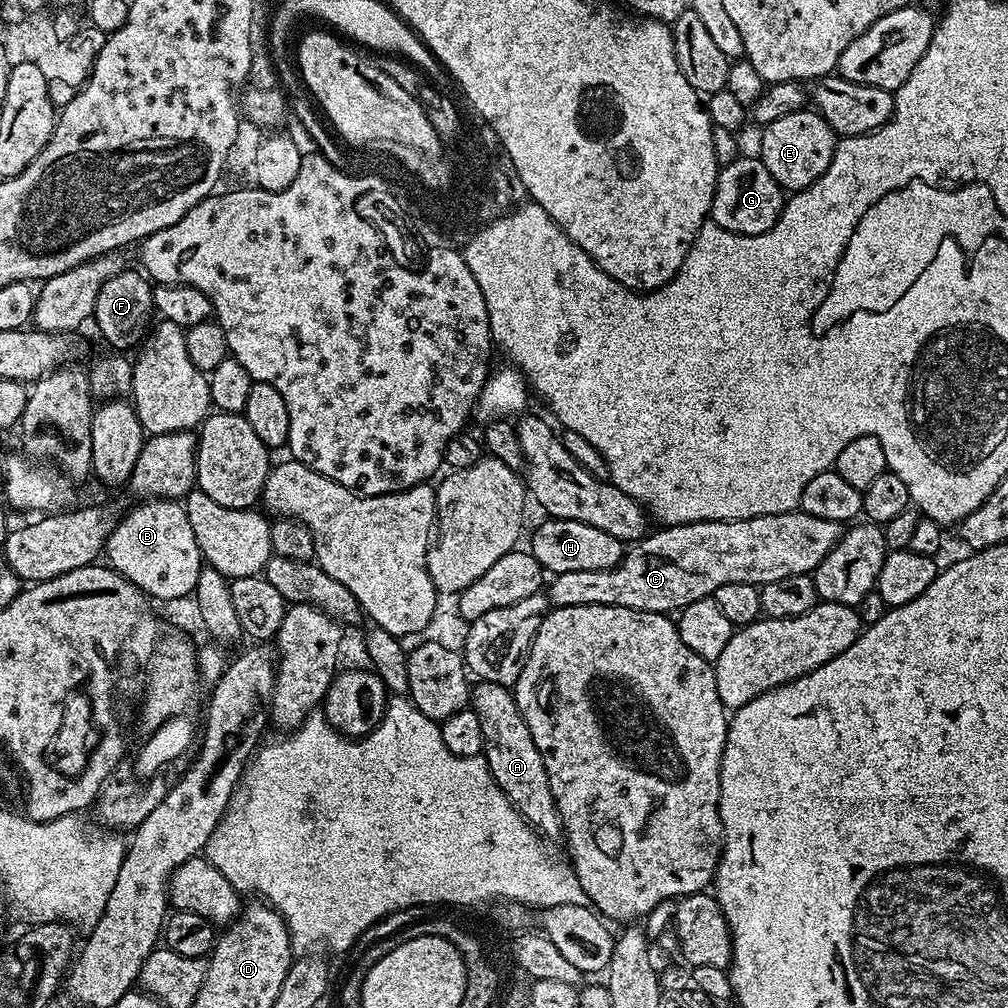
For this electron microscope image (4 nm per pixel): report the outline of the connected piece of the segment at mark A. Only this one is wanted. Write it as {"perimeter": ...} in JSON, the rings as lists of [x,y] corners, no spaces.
{"perimeter":[[[481,680],[471,689],[470,707],[474,714],[478,714],[478,722],[482,725],[482,754],[490,766],[494,782],[498,782],[506,798],[541,837],[559,837],[562,832],[560,811],[550,790],[550,778],[542,754],[538,754],[538,746],[534,746],[534,738],[530,738],[530,730],[518,710],[515,695],[505,685]]]}

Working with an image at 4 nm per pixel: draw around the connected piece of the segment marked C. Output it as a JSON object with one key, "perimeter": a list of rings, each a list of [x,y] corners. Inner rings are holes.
{"perimeter":[[[799,510],[787,512],[786,514],[766,514],[765,516],[746,518],[745,520],[703,520],[693,524],[673,524],[661,527],[659,530],[661,532],[654,533],[655,531],[653,531],[651,534],[635,541],[625,551],[622,562],[618,562],[618,566],[614,566],[610,570],[570,570],[569,572],[555,573],[546,584],[546,599],[549,605],[552,608],[565,608],[566,606],[622,606],[623,608],[642,610],[643,612],[676,614],[679,613],[681,608],[690,606],[690,602],[712,598],[715,591],[726,583],[750,583],[759,586],[770,582],[778,582],[778,578],[790,578],[794,574],[815,573],[816,567],[822,562],[822,558],[826,558],[826,554],[830,550],[834,550],[834,546],[840,541],[842,535],[842,526],[838,522],[830,522],[826,518],[814,518],[814,514],[806,514]]]}

